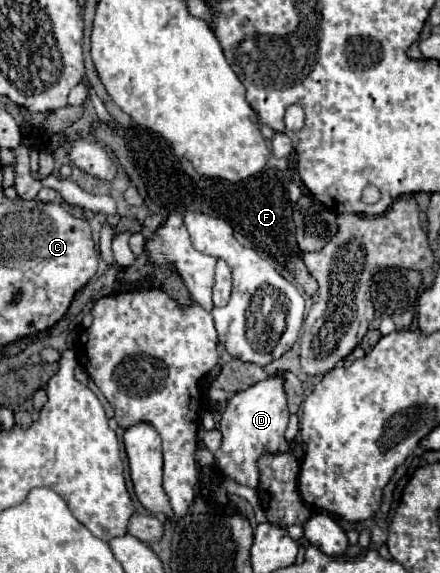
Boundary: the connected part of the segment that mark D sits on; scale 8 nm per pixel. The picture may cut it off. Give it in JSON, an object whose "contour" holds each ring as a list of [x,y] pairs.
{"contour":[[[280,376],[268,378],[266,382],[258,382],[256,386],[250,386],[248,390],[234,394],[228,400],[228,406],[218,426],[218,430],[222,432],[222,446],[218,448],[218,452],[214,452],[216,464],[222,470],[222,474],[236,480],[242,486],[258,488],[260,456],[288,452],[288,442],[284,438],[288,418],[290,418],[290,412],[286,406],[286,396],[282,390]]]}

